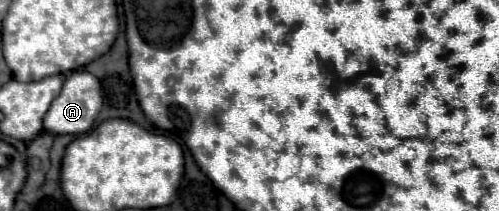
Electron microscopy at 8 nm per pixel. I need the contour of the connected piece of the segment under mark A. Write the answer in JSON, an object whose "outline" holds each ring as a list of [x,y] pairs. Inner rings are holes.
{"outline":[[[72,71],[66,75],[60,95],[50,103],[50,109],[44,115],[44,131],[54,133],[54,135],[86,133],[94,125],[100,107],[102,107],[100,81],[88,71]]]}

